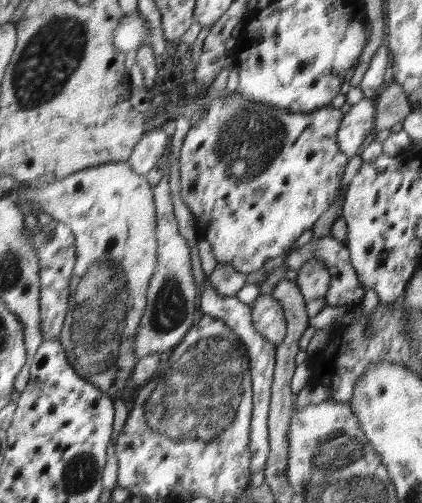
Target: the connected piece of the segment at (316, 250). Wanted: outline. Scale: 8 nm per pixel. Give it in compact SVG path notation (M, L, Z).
M324 236L317 240L313 238L307 245L303 245L303 247L299 247L299 249L290 251L282 265L286 265L286 267L289 267L291 270L298 270L307 260L322 261L329 270L331 283L327 293L324 295L326 298L326 305L341 307L347 305L356 306L362 303L363 294L366 289L358 280L357 272L352 266L350 254L349 251L347 251L345 244L339 242L339 240L332 236Z

